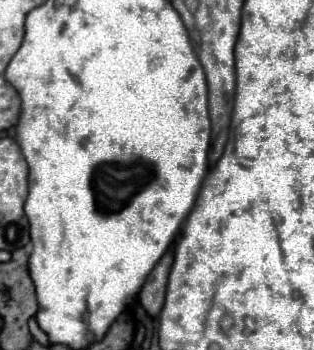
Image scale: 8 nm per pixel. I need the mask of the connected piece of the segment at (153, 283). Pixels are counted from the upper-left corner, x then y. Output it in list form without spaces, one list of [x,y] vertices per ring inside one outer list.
[[[175,242],[163,254],[163,258],[155,264],[155,268],[151,270],[151,274],[147,276],[147,282],[143,284],[143,288],[139,292],[141,306],[145,308],[145,312],[149,316],[157,316],[163,308],[165,292],[167,292],[167,278],[169,278],[169,270],[173,264],[173,250],[175,250]]]

